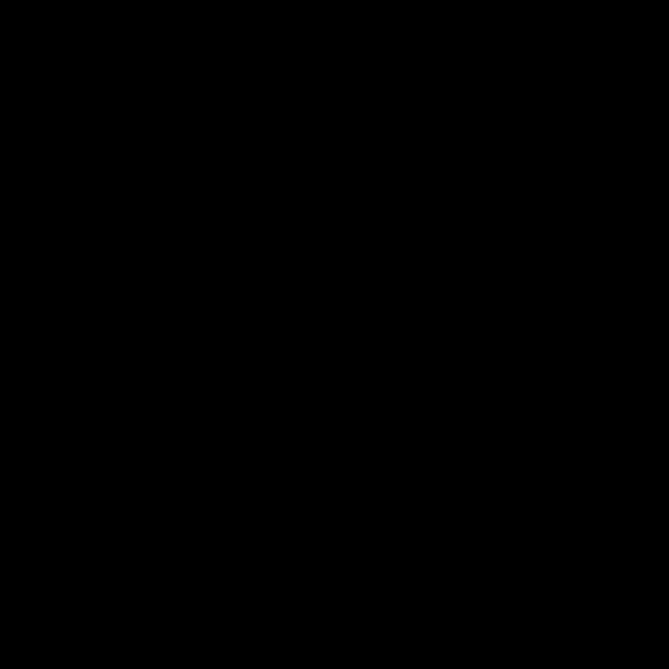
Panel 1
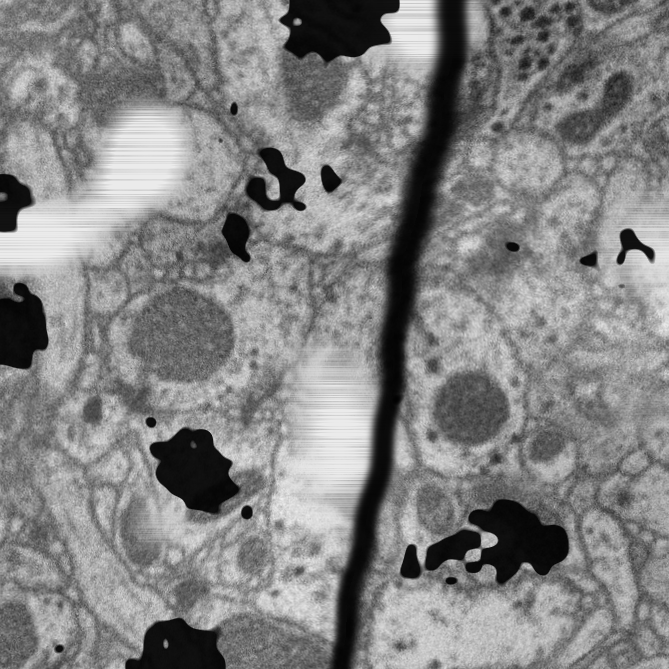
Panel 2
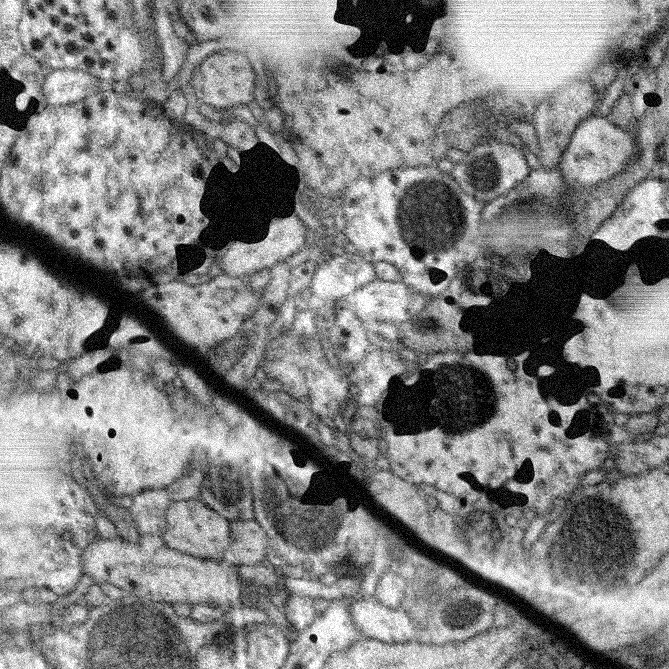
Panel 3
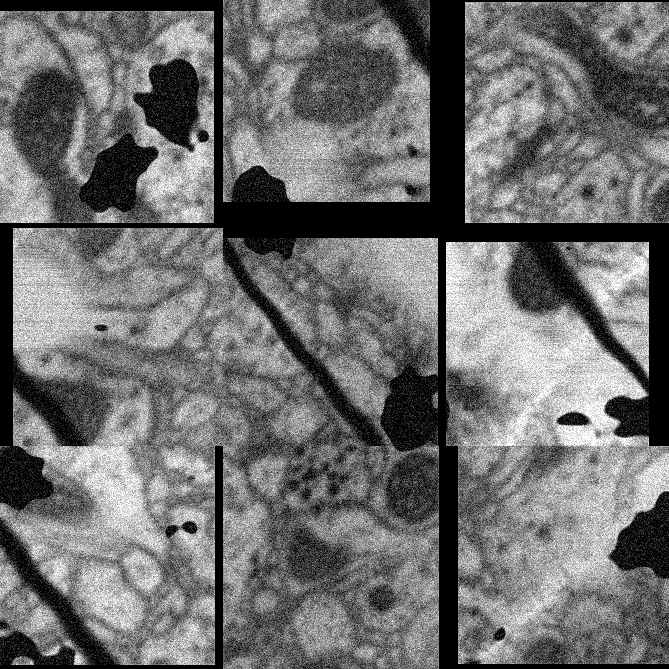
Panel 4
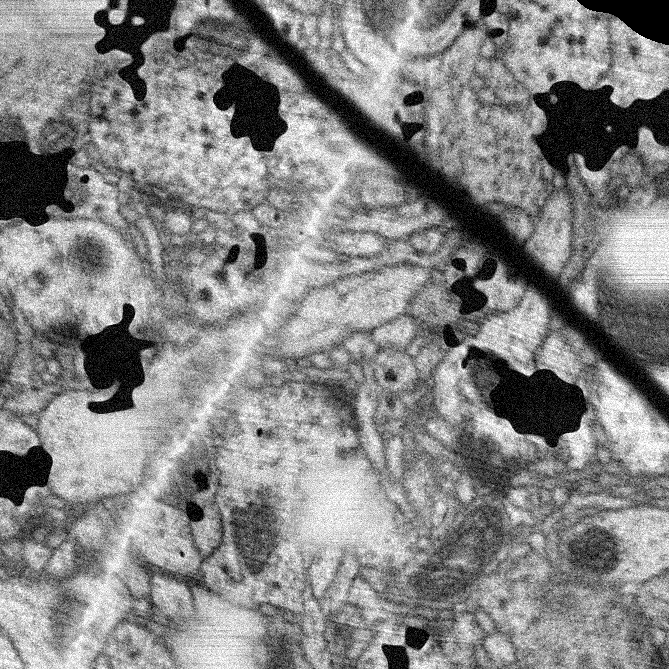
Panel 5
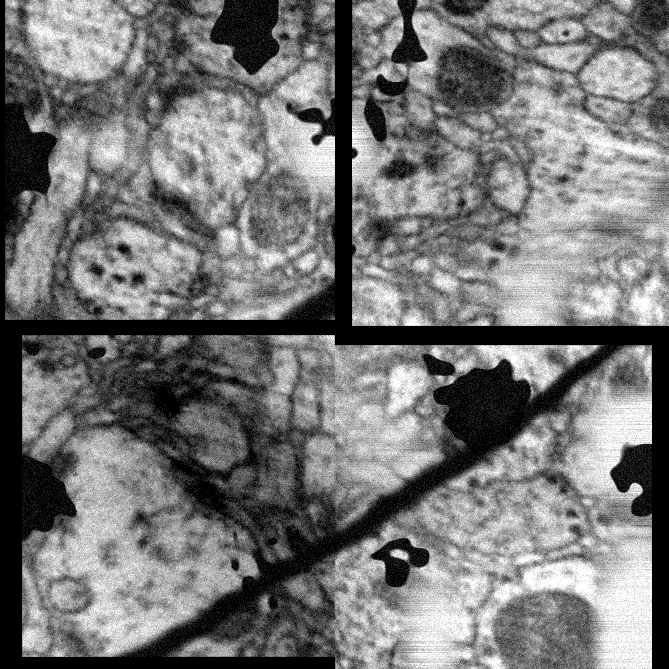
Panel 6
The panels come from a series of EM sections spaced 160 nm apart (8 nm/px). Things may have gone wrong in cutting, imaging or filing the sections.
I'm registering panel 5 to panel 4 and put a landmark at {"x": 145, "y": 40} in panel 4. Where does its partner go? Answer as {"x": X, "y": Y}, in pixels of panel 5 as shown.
{"x": 81, "y": 132}

